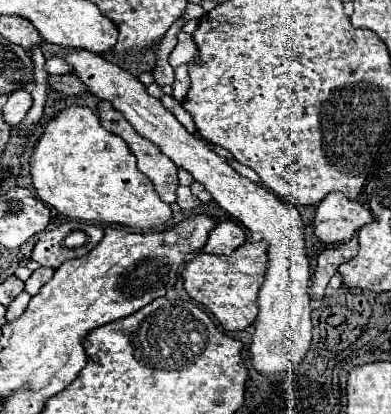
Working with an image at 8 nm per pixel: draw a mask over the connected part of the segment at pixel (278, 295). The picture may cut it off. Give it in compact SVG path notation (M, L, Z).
M69 49L61 51L55 57L63 59L73 67L73 73L81 79L89 93L93 93L101 101L111 101L117 111L125 115L125 119L135 127L135 131L155 143L167 157L173 159L177 167L187 169L195 181L203 183L211 197L223 207L227 213L237 217L255 237L263 237L269 243L269 267L259 291L259 313L251 343L251 365L263 373L289 371L301 363L309 345L311 345L311 307L309 307L309 261L305 253L303 241L303 221L301 215L291 203L285 203L281 197L275 197L269 189L237 175L223 157L213 153L203 141L195 135L187 133L185 127L175 119L171 111L167 111L159 99L151 97L145 91L145 85L133 77L129 71L119 65L107 61L105 57L83 51Z

